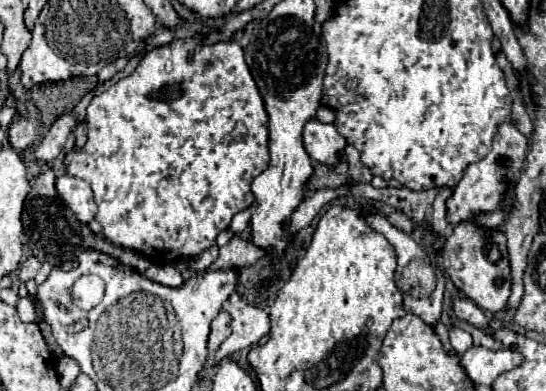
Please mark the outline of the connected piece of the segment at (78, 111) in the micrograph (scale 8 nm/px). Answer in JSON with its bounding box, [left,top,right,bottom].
[73,92,93,122]

